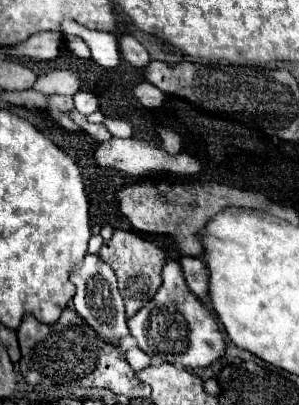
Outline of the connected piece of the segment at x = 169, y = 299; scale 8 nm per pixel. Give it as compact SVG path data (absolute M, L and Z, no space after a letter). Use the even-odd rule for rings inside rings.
M175 260L165 262L161 288L149 304L145 304L133 318L129 318L129 330L143 352L159 356L161 360L175 366L205 368L225 354L225 340L217 328L217 322L203 308L197 296L191 294Z

